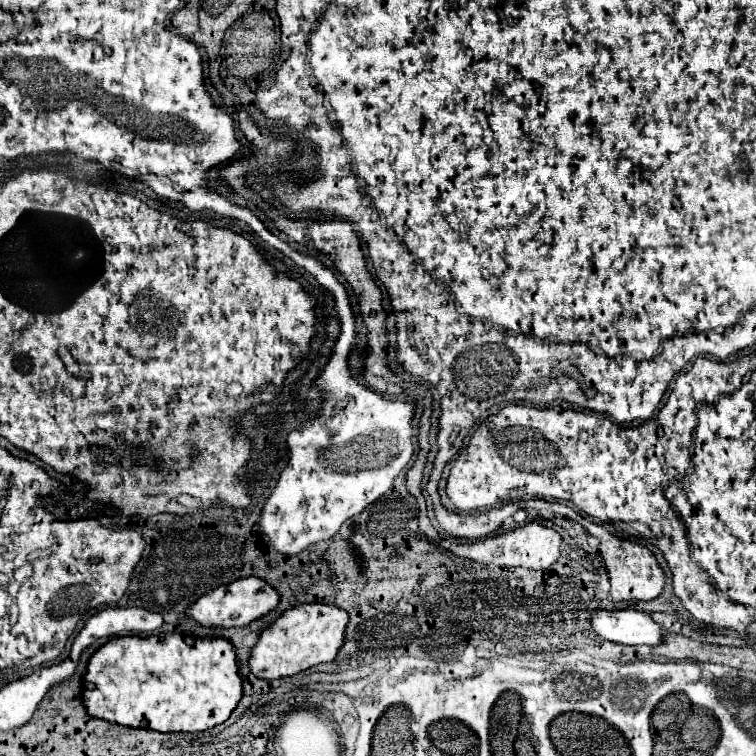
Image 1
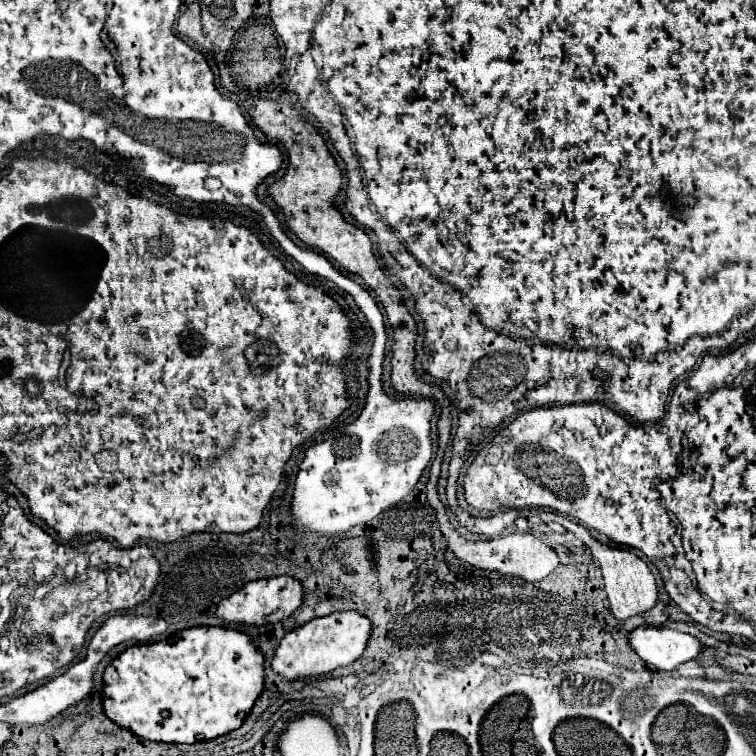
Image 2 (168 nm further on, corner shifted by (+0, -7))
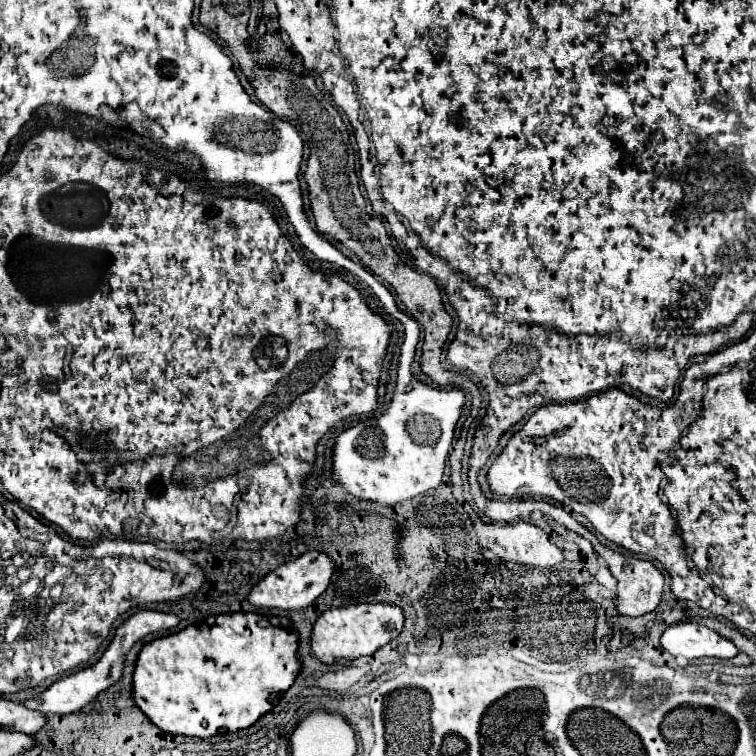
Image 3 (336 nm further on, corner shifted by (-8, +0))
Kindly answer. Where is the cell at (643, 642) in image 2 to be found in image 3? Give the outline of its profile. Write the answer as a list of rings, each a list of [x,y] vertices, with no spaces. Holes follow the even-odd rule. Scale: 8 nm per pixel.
[[[684,622],[684,624],[670,626],[662,634],[662,646],[672,656],[684,656],[688,660],[704,658],[704,656],[730,660],[740,654],[738,648],[730,640],[722,638],[714,630],[702,624],[696,624],[696,622]]]

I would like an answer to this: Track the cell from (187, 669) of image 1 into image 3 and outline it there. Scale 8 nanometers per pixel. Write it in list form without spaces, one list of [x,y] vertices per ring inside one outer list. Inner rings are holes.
[[[218,614],[204,620],[204,630],[188,626],[142,648],[134,670],[134,702],[170,734],[208,738],[256,724],[296,682],[300,668],[298,630],[286,616]]]

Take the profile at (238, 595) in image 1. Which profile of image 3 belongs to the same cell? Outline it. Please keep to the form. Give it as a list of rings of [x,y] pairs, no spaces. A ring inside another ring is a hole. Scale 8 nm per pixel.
[[[306,552],[294,562],[278,566],[274,572],[266,574],[250,592],[248,602],[258,608],[278,608],[278,610],[302,610],[310,606],[330,584],[334,572],[334,562],[324,552]]]

